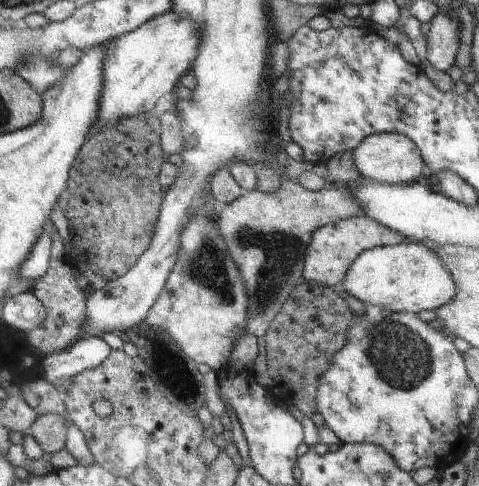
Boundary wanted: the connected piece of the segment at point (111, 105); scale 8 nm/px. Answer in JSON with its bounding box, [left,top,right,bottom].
[95,11,199,126]

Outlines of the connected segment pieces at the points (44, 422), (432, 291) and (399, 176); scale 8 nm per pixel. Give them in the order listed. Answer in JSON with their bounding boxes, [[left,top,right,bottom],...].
[[31,414,66,455],[339,240,456,314],[353,132,426,184]]

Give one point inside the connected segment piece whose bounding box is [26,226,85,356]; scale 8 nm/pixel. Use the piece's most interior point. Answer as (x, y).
(56, 289)

